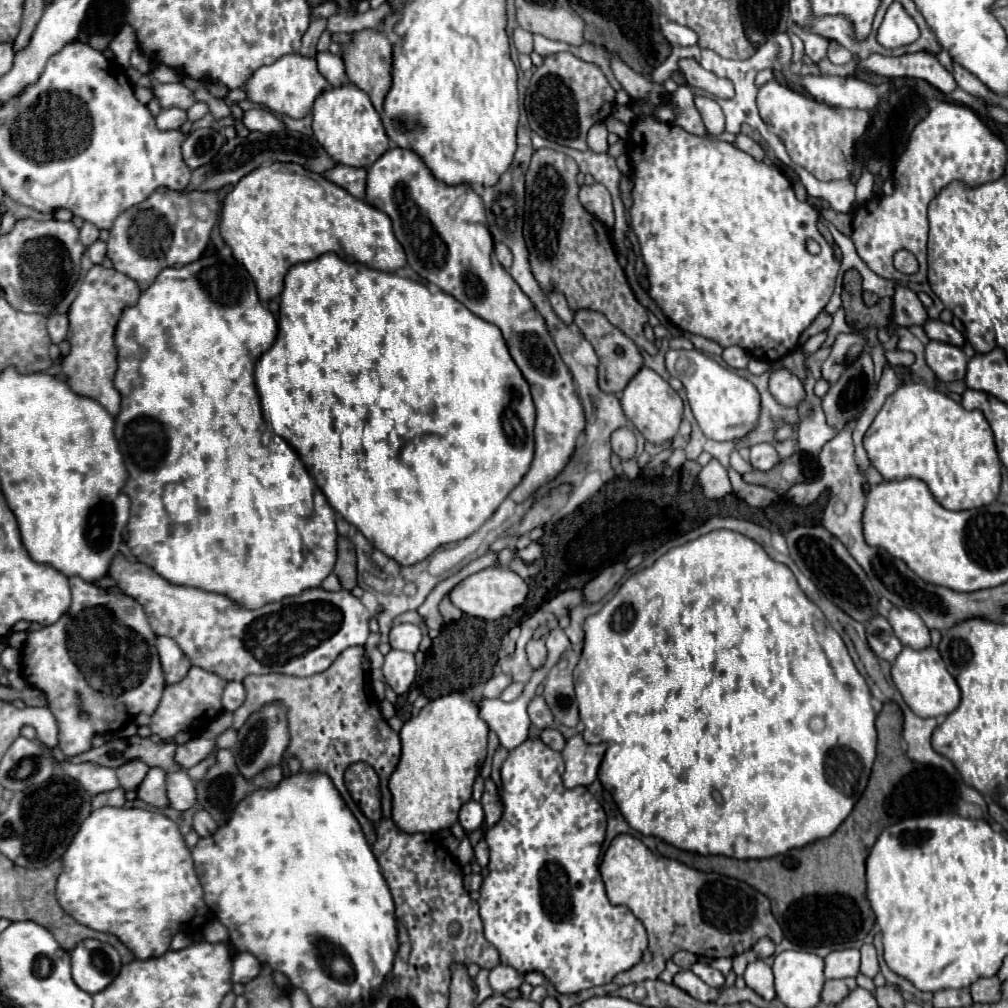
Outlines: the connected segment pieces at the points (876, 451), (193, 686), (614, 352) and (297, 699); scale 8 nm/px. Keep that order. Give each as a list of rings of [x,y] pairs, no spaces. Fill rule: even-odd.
[[[908,382],[902,384],[894,394],[890,394],[890,398],[870,424],[868,432],[864,434],[864,448],[872,466],[884,476],[884,480],[918,478],[926,482],[936,502],[946,510],[982,508],[998,498],[1002,466],[994,446],[994,434],[984,414],[980,410],[962,408],[952,398],[948,398],[942,392],[936,392],[926,384]]]
[[[192,666],[190,672],[186,674],[186,678],[182,678],[176,684],[166,684],[162,700],[156,708],[156,712],[152,714],[152,722],[150,722],[152,734],[158,734],[162,740],[168,740],[184,730],[188,730],[188,732],[206,730],[208,724],[222,712],[220,698],[222,698],[224,686],[226,686],[224,678],[220,678],[208,670]]]
[[[576,310],[574,312],[574,324],[580,328],[580,332],[584,334],[584,338],[594,346],[600,364],[598,364],[598,386],[604,392],[610,394],[620,394],[626,384],[630,382],[630,378],[642,368],[642,354],[638,350],[638,346],[616,326],[612,326],[604,314],[594,312],[594,310]],[[604,374],[604,380],[602,380]]]
[[[346,648],[322,674],[312,674],[306,678],[286,674],[246,676],[242,684],[246,688],[246,700],[234,712],[234,730],[238,730],[246,722],[246,718],[260,706],[274,700],[284,702],[290,708],[290,754],[294,754],[302,762],[302,770],[320,770],[332,778],[334,786],[358,818],[368,844],[372,844],[376,840],[376,824],[372,820],[366,820],[364,814],[358,810],[356,802],[350,798],[344,786],[344,770],[354,762],[366,762],[376,770],[376,774],[380,776],[382,794],[386,798],[386,810],[382,810],[382,816],[390,818],[392,800],[388,792],[388,778],[400,758],[400,738],[380,714],[380,704],[370,680],[370,662],[364,648]]]

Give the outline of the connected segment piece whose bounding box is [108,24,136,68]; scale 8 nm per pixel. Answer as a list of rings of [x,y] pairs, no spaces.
[[[126,24],[116,36],[114,40],[110,42],[110,50],[114,52],[116,56],[116,62],[122,66],[122,68],[130,68],[130,62],[128,62],[128,54],[134,50],[134,44],[132,44],[132,38],[134,38],[134,30]]]

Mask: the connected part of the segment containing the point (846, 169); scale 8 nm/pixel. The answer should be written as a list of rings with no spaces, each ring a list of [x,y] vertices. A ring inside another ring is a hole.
[[[768,80],[758,90],[758,110],[768,130],[774,132],[786,146],[788,156],[818,180],[850,178],[854,142],[864,134],[870,114],[864,110],[842,110],[820,104],[800,92],[782,86],[778,80]]]

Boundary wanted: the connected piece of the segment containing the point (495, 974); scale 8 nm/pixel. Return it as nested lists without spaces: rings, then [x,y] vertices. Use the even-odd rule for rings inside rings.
[[[498,964],[496,968],[490,970],[490,986],[492,986],[492,990],[498,992],[498,994],[506,994],[508,990],[520,988],[522,982],[524,982],[524,974],[520,974],[520,972],[514,970],[512,966]]]

